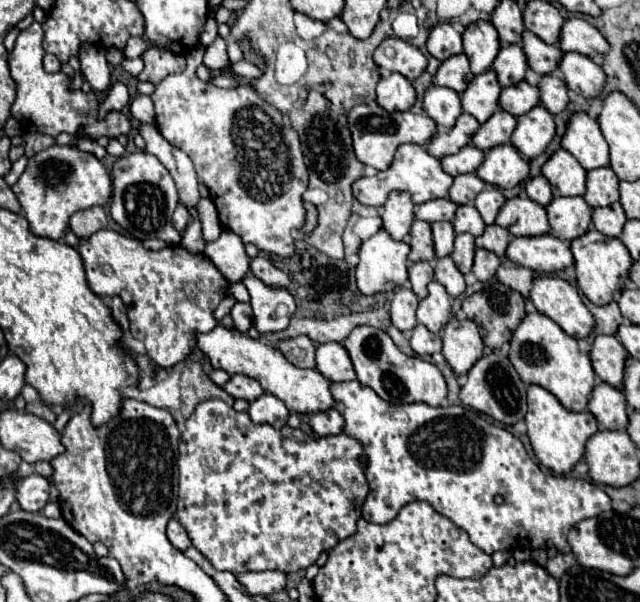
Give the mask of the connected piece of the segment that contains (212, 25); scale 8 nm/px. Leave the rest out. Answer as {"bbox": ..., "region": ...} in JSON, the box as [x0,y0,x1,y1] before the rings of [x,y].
{"bbox":[199,16,219,47],"region":[[[212,16],[207,18],[205,27],[203,27],[203,31],[199,37],[199,43],[202,46],[207,47],[215,40],[218,35],[218,26],[219,24]]]}

